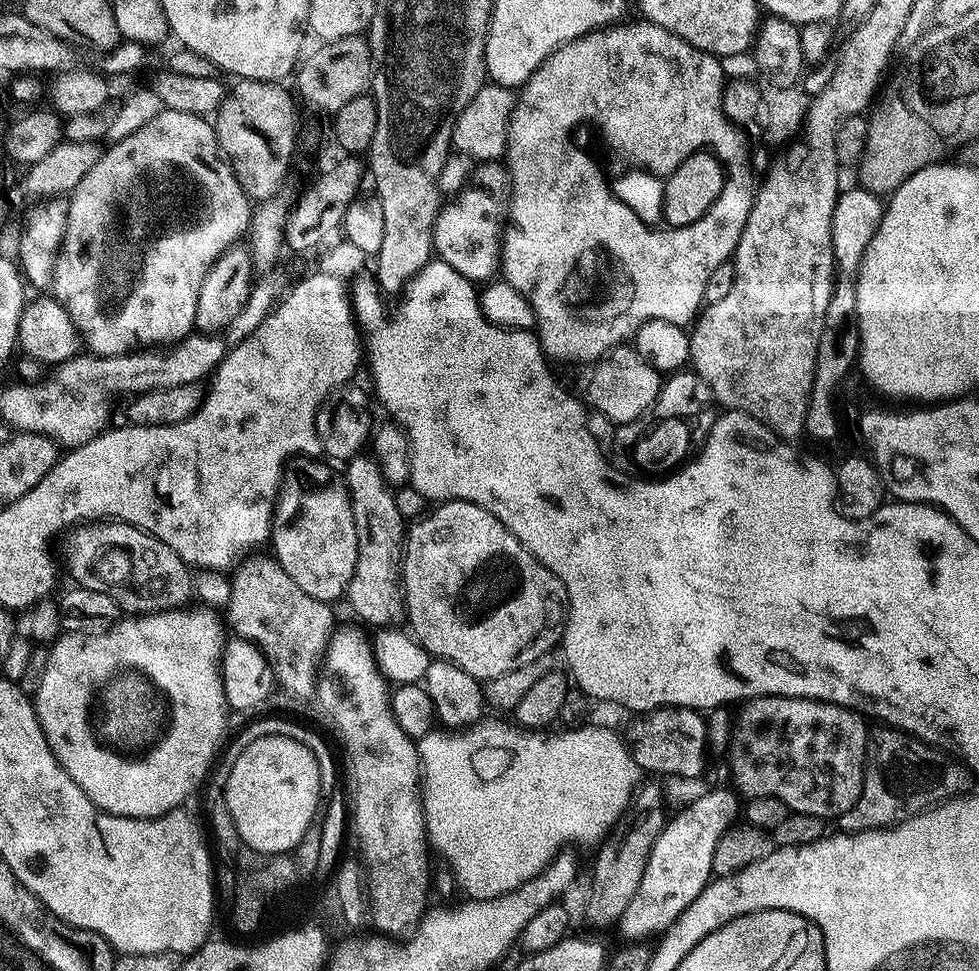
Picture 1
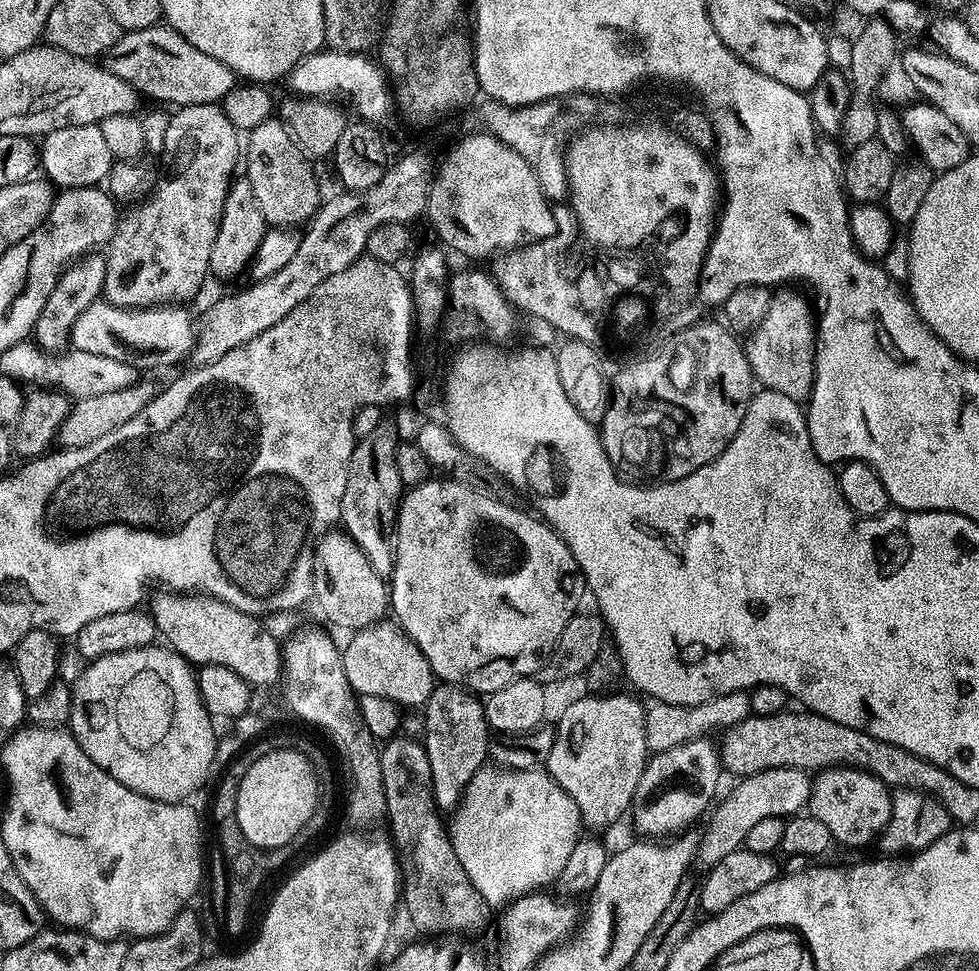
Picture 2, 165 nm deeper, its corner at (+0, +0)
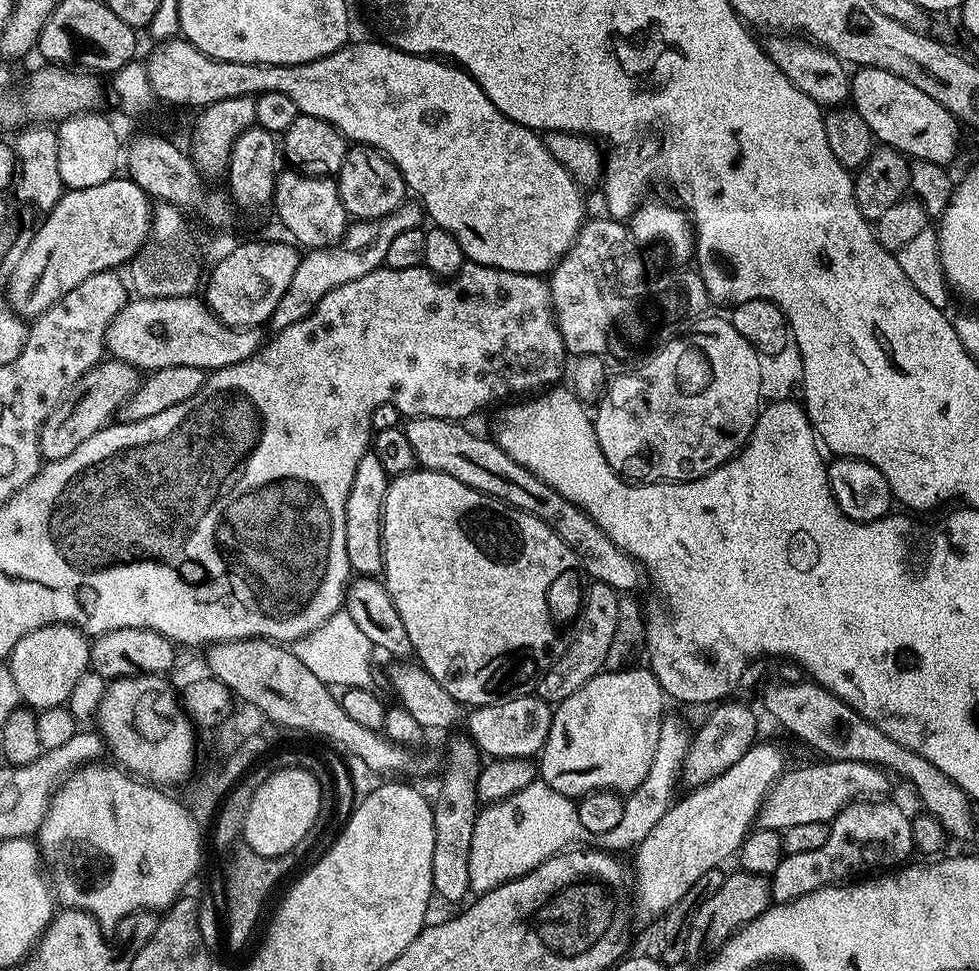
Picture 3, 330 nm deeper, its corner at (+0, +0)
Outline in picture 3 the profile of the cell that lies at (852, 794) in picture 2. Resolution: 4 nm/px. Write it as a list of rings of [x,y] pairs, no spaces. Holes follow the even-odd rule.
[[[876,798],[871,802],[865,799],[853,801],[832,819],[830,838],[826,838],[826,843],[819,850],[785,855],[784,861],[770,878],[773,901],[789,904],[811,892],[839,886],[853,878],[864,878],[869,874],[895,869],[903,865],[907,861],[904,859],[913,855],[913,852],[909,813],[891,804],[888,798]]]

